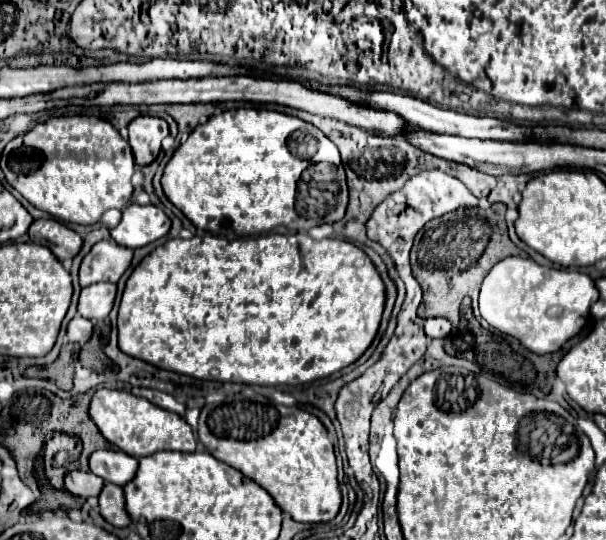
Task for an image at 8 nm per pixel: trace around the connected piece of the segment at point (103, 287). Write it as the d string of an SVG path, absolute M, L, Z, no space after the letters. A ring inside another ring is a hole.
M97 282L81 290L79 314L83 318L107 318L115 302L117 286L111 282Z

